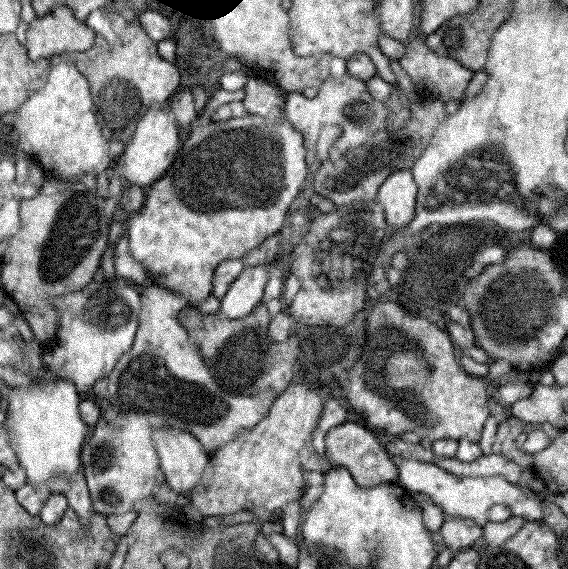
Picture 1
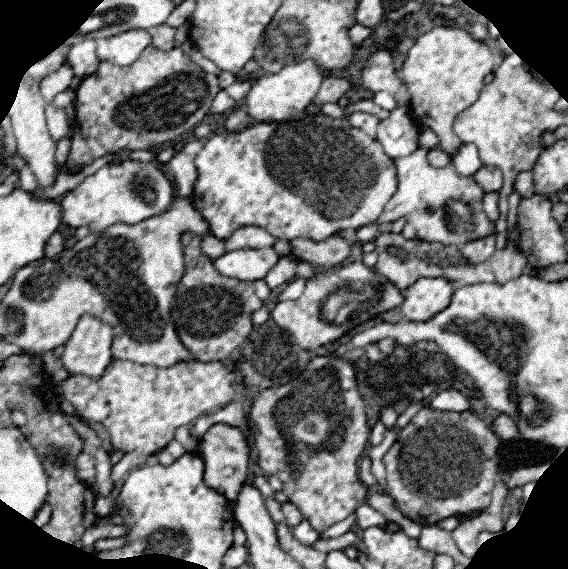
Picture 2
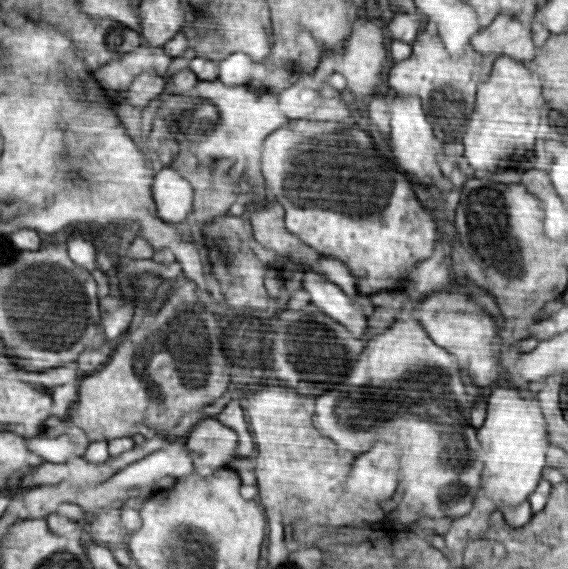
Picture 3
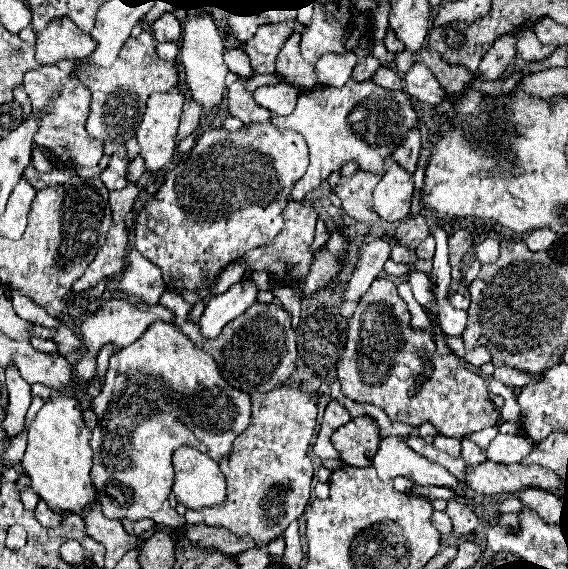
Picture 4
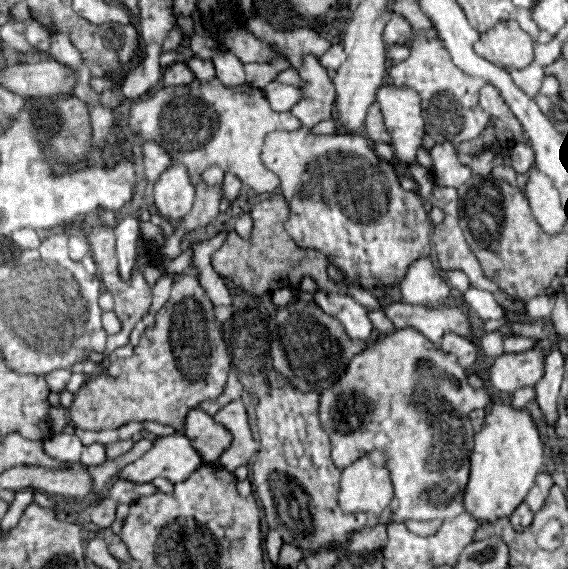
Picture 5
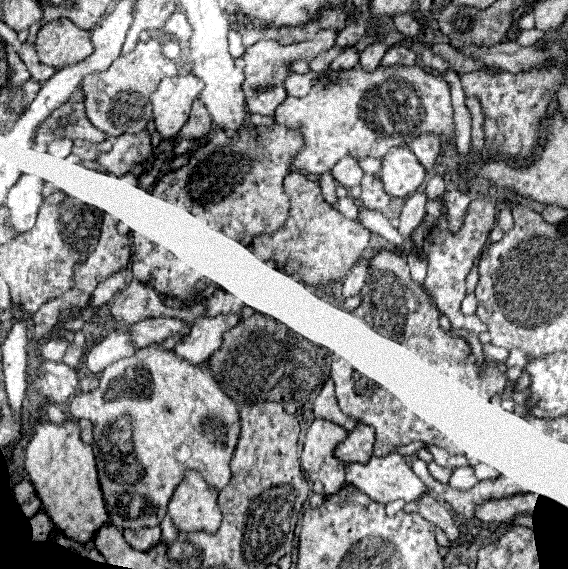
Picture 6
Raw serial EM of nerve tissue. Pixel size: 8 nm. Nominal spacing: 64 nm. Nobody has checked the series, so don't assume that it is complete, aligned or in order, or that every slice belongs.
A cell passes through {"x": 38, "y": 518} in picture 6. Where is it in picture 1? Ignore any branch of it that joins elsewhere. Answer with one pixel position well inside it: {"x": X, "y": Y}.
{"x": 54, "y": 510}

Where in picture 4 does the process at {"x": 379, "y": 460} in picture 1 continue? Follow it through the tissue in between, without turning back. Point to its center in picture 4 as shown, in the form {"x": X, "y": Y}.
{"x": 358, "y": 442}

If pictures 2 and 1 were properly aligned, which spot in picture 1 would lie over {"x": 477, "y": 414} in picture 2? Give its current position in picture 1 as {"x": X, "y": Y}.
{"x": 513, "y": 247}

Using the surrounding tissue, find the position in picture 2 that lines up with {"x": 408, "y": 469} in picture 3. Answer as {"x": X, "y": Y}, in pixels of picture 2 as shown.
{"x": 67, "y": 334}

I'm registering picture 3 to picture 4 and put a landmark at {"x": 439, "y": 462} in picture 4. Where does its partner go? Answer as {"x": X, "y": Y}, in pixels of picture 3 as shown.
{"x": 128, "y": 462}

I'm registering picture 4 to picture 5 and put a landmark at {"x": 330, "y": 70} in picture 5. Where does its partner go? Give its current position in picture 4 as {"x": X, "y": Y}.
{"x": 237, "y": 70}

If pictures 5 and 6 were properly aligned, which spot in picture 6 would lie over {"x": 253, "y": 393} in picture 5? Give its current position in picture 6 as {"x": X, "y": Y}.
{"x": 306, "y": 409}

